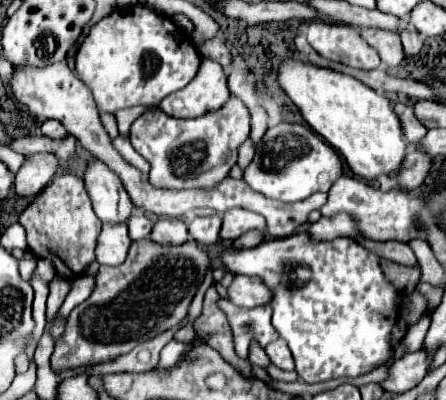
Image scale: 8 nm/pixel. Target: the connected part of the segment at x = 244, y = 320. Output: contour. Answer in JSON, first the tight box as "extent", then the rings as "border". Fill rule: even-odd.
{"extent":[218,298,278,358],"border":[[[220,298],[218,306],[222,308],[222,312],[228,318],[228,324],[234,332],[234,346],[240,358],[248,358],[248,348],[252,338],[266,348],[270,342],[274,342],[278,338],[270,316],[272,316],[272,308],[270,306],[258,306],[252,310],[246,308],[238,308],[234,306],[230,300]]]}

